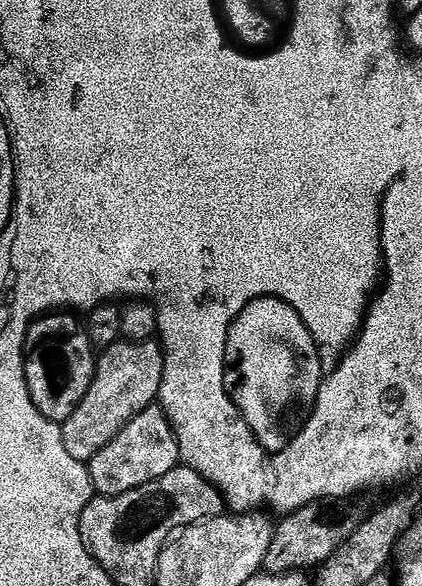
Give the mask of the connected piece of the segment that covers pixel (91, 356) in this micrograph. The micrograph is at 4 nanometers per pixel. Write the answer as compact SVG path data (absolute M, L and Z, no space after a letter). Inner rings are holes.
M65 315L57 317L57 321L41 321L37 325L37 329L27 334L27 340L23 346L23 368L25 369L25 381L29 385L29 397L33 397L33 405L37 405L37 409L41 414L54 423L63 424L69 417L73 417L73 413L77 409L77 405L81 405L81 401L85 401L85 393L89 393L89 385L95 376L95 364L97 362L97 348L89 341L86 326L82 322L77 321L75 315ZM73 331L73 349L75 345L79 345L79 341L83 341L83 375L73 375L73 381L67 383L57 383L51 385L53 381L49 381L47 377L47 367L43 365L43 361L39 359L37 353L37 341L41 337L53 335L53 333L71 333Z

